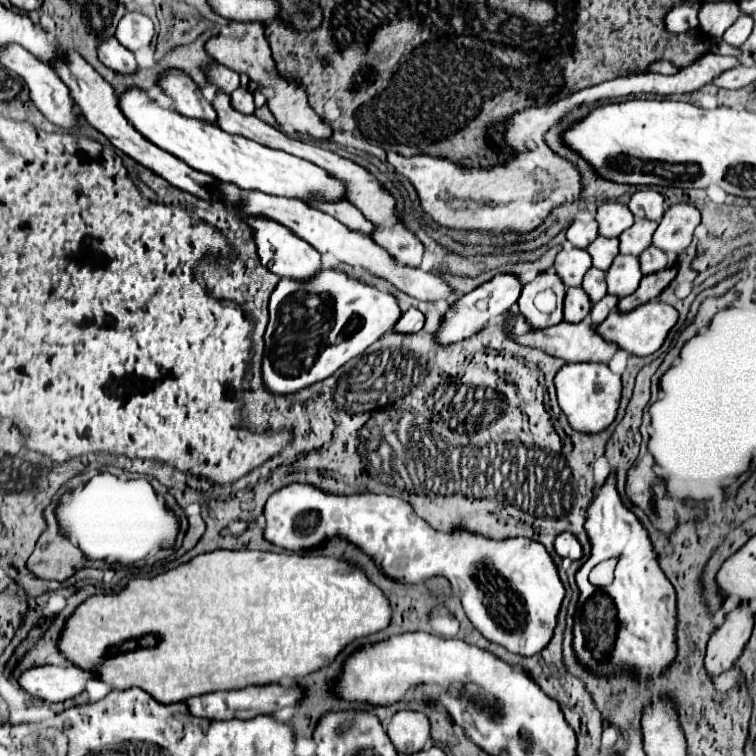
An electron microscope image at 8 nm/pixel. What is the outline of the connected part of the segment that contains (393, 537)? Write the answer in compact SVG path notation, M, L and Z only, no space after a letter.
M289 484L277 490L269 496L265 504L265 538L281 546L285 550L309 550L317 548L319 542L325 542L327 538L335 538L335 534L343 534L349 542L363 548L371 558L375 558L375 564L387 574L389 578L395 578L397 582L421 582L435 576L443 576L449 580L453 590L459 592L461 604L465 608L467 618L473 622L473 626L491 642L503 644L509 652L521 654L521 656L533 656L553 636L553 628L557 624L557 614L565 596L565 588L559 580L557 566L553 564L551 556L547 554L545 546L541 542L535 542L531 538L503 538L493 540L479 532L471 532L465 526L457 526L449 532L433 530L423 518L419 518L409 502L397 496L387 494L373 494L373 492L359 492L351 496L337 496L329 494L313 484Z

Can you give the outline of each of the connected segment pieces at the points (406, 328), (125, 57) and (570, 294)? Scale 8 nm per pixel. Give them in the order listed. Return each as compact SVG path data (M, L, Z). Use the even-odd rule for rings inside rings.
M409 308L407 312L401 314L397 324L393 326L393 332L397 332L397 334L413 334L413 332L423 328L423 322L425 322L425 316L417 308Z
M115 36L101 38L97 44L97 52L99 52L99 60L105 66L113 68L115 72L135 72L137 70L137 62L133 58L133 52L119 46L119 40Z
M567 288L563 302L563 320L565 322L581 322L591 312L591 302L583 288Z

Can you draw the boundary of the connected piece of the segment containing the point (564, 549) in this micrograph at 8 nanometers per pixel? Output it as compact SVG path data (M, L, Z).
M561 532L561 534L555 538L555 550L557 550L559 556L569 556L571 560L581 558L581 554L583 554L581 544L577 542L577 538L575 538L571 532Z

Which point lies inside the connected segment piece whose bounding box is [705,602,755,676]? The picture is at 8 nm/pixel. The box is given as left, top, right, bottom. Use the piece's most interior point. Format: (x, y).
(728, 640)

